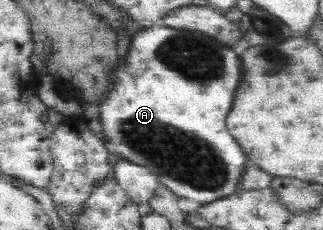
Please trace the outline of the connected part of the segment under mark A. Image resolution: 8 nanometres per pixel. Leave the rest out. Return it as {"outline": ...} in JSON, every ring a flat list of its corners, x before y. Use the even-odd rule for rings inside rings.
{"outline":[[147,24,147,29,131,41,126,66,115,75,114,92,99,105,103,129,109,141,104,143,106,148,120,153,123,160,149,168,161,184,190,203,206,204,233,195,243,187,242,179,249,159,230,134,226,117,245,73,242,57,234,48,209,34]]}

